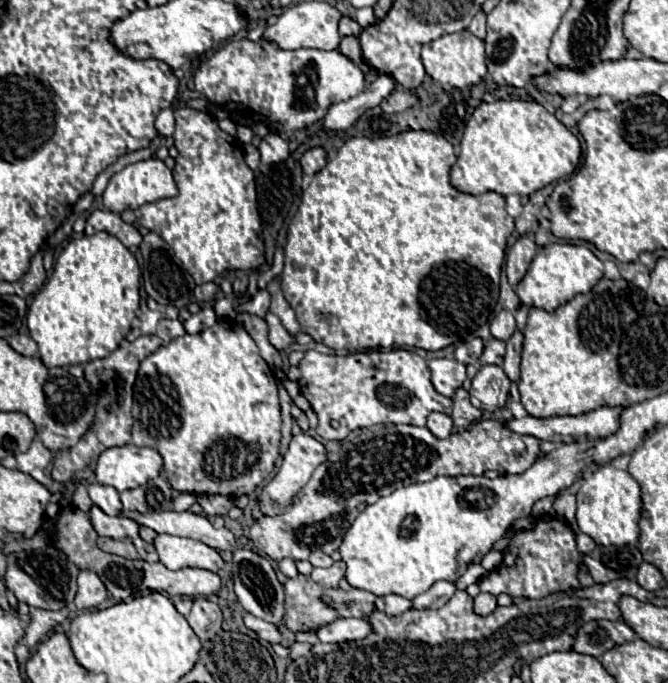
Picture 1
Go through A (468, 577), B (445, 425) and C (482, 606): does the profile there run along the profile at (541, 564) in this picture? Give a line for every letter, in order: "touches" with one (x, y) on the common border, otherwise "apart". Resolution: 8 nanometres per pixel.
A: touches (483, 577)
B: apart
C: touches (489, 593)

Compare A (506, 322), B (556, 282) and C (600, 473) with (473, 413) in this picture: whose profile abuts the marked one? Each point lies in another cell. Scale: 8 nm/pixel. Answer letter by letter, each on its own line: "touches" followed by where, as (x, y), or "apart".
A: apart
B: apart
C: apart

